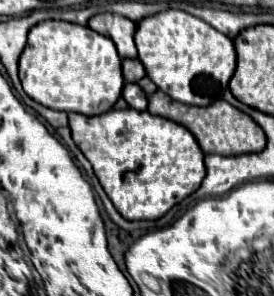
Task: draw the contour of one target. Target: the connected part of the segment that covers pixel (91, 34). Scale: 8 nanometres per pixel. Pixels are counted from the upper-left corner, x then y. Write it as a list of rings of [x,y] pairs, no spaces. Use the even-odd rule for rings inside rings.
[[[44,21],[28,31],[28,43],[20,55],[20,81],[36,103],[48,109],[102,115],[118,101],[124,79],[116,45],[90,27],[68,21]]]

